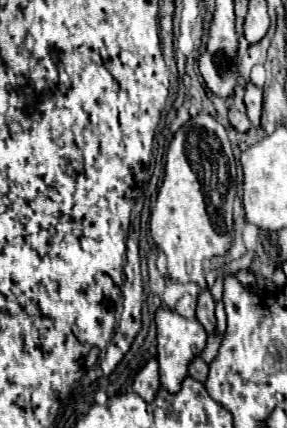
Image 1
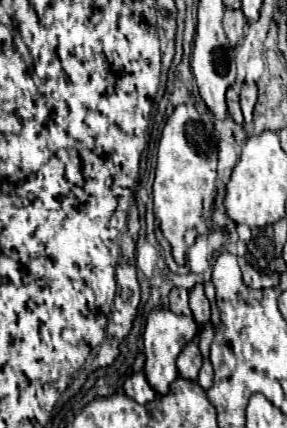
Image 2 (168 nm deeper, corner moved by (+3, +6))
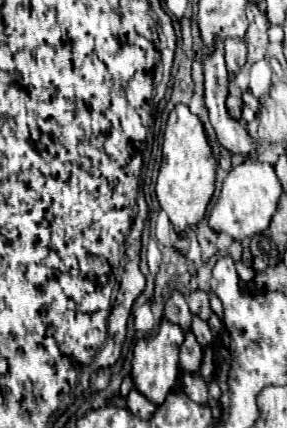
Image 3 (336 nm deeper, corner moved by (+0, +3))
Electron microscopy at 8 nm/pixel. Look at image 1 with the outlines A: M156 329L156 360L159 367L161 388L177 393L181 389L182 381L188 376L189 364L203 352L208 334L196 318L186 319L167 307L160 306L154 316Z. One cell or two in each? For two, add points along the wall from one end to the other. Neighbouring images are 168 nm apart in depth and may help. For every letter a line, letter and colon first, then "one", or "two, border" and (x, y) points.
A: one

